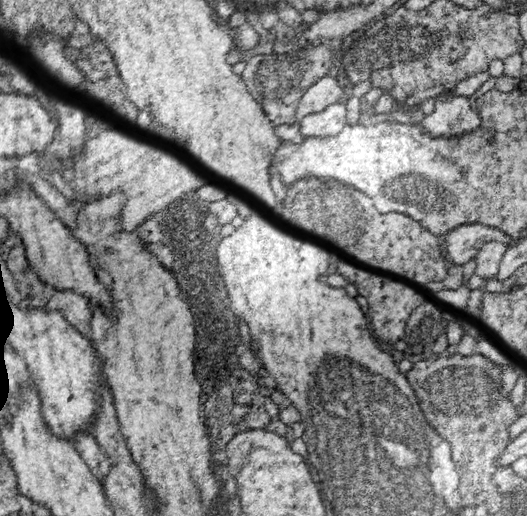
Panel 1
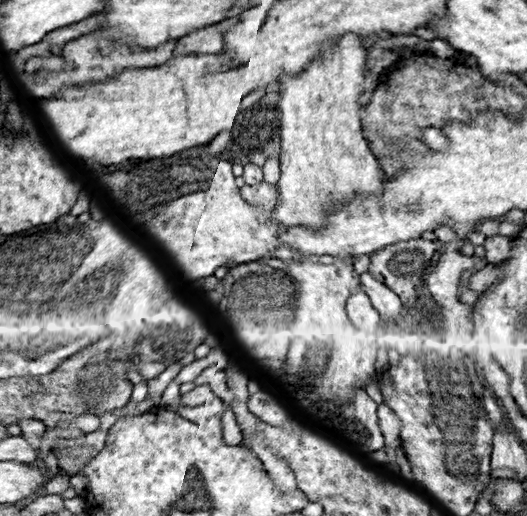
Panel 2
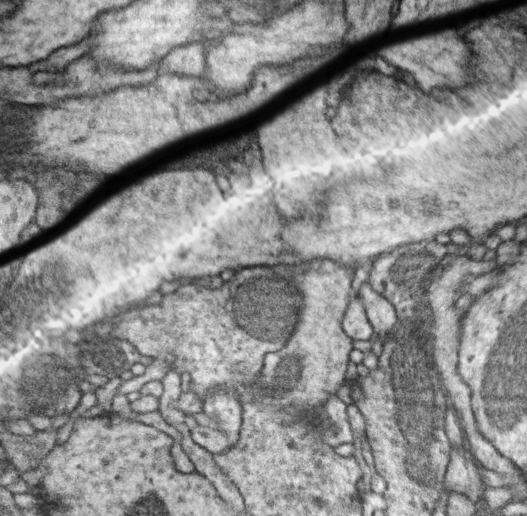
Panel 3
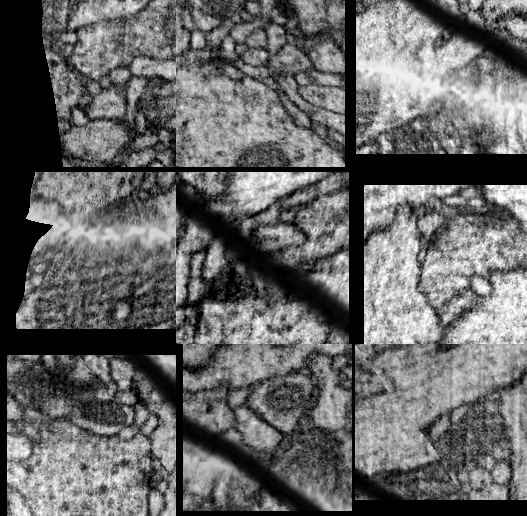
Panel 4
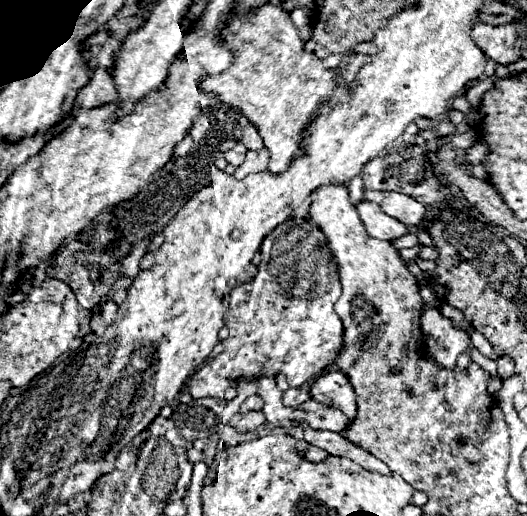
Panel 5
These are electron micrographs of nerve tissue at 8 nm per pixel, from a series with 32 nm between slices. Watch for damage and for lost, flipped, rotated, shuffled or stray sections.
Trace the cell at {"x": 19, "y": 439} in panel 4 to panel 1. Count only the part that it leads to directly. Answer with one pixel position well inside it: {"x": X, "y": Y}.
{"x": 488, "y": 258}

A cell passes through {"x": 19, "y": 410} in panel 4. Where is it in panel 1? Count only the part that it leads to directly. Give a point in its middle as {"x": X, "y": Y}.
{"x": 461, "y": 244}

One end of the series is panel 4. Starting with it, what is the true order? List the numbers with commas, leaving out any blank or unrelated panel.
4, 2, 3, 5, 1

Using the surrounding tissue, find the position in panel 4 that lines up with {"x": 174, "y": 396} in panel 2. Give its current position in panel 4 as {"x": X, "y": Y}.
{"x": 231, "y": 53}

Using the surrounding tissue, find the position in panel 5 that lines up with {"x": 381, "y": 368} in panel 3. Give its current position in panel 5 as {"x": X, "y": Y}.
{"x": 442, "y": 251}

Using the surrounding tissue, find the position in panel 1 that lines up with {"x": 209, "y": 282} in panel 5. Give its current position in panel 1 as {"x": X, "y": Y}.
{"x": 298, "y": 285}

